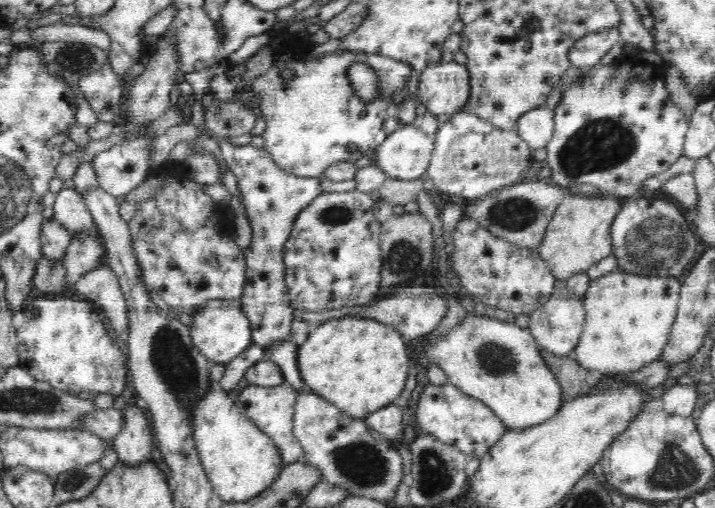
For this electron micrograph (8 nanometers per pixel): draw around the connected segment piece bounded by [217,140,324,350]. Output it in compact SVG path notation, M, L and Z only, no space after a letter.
M247 140L217 142L227 168L236 176L243 207L253 232L245 256L246 284L239 298L239 307L250 321L253 344L266 350L272 346L272 342L286 340L293 334L291 324L296 316L284 280L286 266L283 263L283 250L300 211L324 191L320 187L320 178L300 178L297 174L288 174L282 170L265 147L254 147Z

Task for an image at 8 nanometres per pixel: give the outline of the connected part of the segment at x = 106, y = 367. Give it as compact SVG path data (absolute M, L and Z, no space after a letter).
M41 296L27 302L23 312L25 317L17 329L19 365L26 367L38 382L48 382L58 390L88 400L98 394L122 394L127 356L112 342L93 303L71 296Z

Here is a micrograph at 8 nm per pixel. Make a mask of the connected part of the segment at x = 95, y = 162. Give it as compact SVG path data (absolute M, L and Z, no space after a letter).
M130 136L126 141L120 142L114 146L92 156L92 160L87 164L96 171L99 186L114 199L121 199L128 196L132 190L136 190L146 178L150 178L152 170L152 159L150 159L150 145L155 142L154 136Z

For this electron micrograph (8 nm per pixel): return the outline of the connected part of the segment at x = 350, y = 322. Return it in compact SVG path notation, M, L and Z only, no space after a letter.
M348 316L312 327L306 340L298 346L297 363L305 390L321 396L346 416L360 419L395 403L406 386L408 369L412 368L406 342L392 326L385 326L368 318Z

